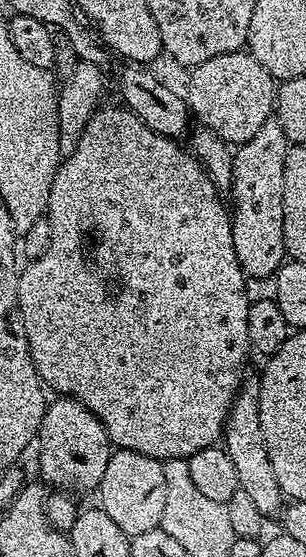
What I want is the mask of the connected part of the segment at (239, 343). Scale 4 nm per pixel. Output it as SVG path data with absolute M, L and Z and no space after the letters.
M121 96L103 97L90 114L89 123L86 124L86 130L82 134L82 140L75 151L74 156L66 156L61 162L58 172L54 176L54 184L51 185L50 196L47 197L47 206L44 209L44 217L42 219L48 228L48 244L43 253L33 258L27 259L16 272L16 318L20 321L20 331L24 334L24 341L28 344L28 359L32 364L32 375L43 393L46 395L47 401L52 402L69 402L69 407L82 411L91 421L96 422L101 430L104 438L107 439L109 447L117 455L131 456L133 458L145 458L151 462L157 462L169 468L187 468L194 460L198 460L207 454L223 453L233 445L236 438L236 418L238 412L246 398L252 385L257 385L257 378L254 376L256 372L261 371L262 355L260 353L260 345L258 344L256 332L256 307L258 305L258 288L250 280L250 272L246 272L246 260L242 252L240 240L240 225L238 224L238 216L236 215L236 205L233 203L233 196L229 181L222 178L221 172L194 146L187 142L188 138L184 136L171 135L169 133L161 133L157 128L147 122L147 119L141 117L137 110L127 104Z

